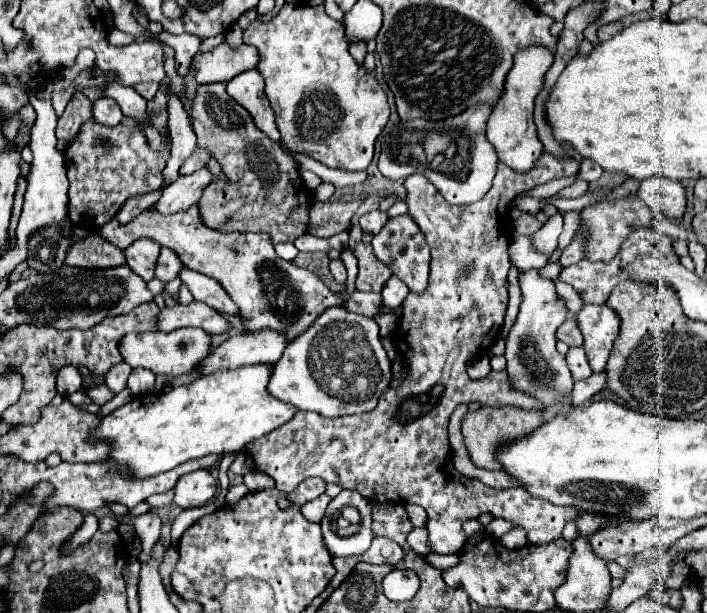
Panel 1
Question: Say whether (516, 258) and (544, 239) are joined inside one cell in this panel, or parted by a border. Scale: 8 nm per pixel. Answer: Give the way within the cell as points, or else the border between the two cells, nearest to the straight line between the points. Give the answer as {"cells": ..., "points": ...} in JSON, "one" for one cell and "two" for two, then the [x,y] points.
{"cells":"two","points":[[531,236],[533,244],[535,245],[535,248],[539,250],[539,252],[544,252],[545,254],[551,255]]}

